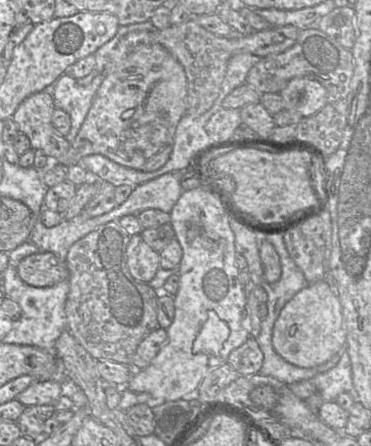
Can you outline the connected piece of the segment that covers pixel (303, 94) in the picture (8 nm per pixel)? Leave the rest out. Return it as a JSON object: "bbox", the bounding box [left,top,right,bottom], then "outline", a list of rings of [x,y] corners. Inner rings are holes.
{"bbox":[279,77,327,117],"outline":[[[308,77],[291,79],[279,94],[283,99],[284,109],[295,111],[302,117],[316,114],[327,103],[326,88]]]}

